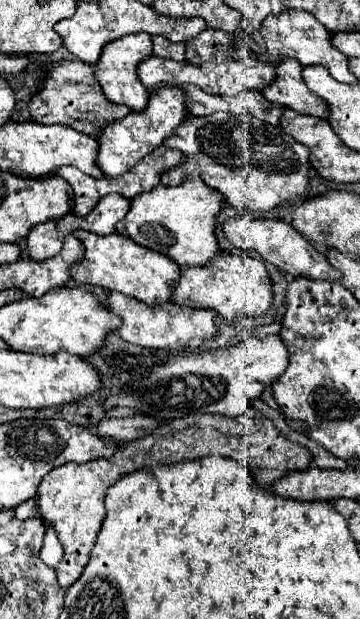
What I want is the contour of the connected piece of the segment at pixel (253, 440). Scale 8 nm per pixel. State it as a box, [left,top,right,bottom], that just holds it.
[37,407,313,589]

